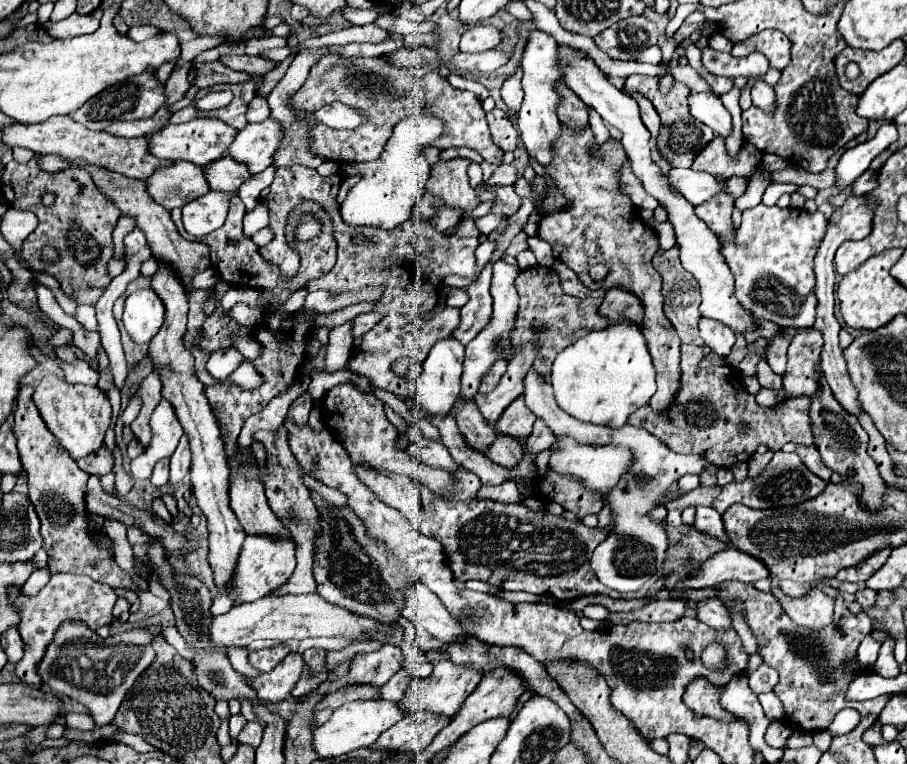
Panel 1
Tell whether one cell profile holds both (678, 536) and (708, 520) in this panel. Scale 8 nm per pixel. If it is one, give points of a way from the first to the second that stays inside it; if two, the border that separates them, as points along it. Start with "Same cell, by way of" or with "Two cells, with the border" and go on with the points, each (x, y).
Two cells, with the border (695, 524), (695, 527), (698, 528), (698, 530), (703, 530), (708, 534), (714, 535), (715, 537), (721, 538), (722, 540), (729, 542)

